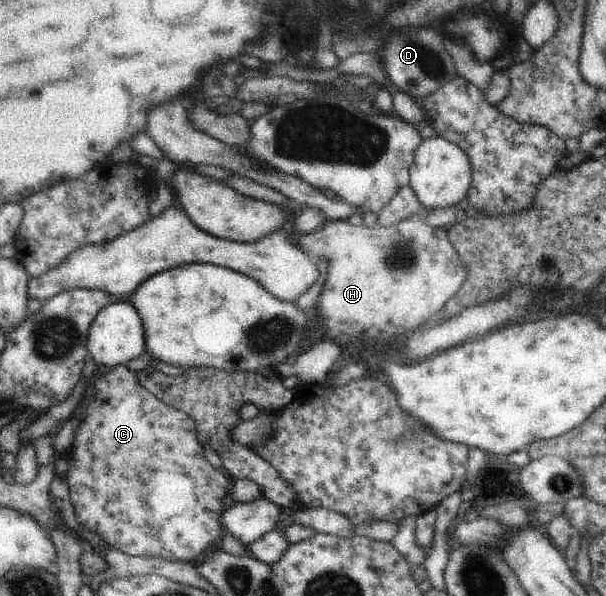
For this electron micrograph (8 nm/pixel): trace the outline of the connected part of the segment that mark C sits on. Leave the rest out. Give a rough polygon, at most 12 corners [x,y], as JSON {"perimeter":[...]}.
{"perimeter":[[125,364],[64,473],[83,529],[196,563],[228,479]]}

